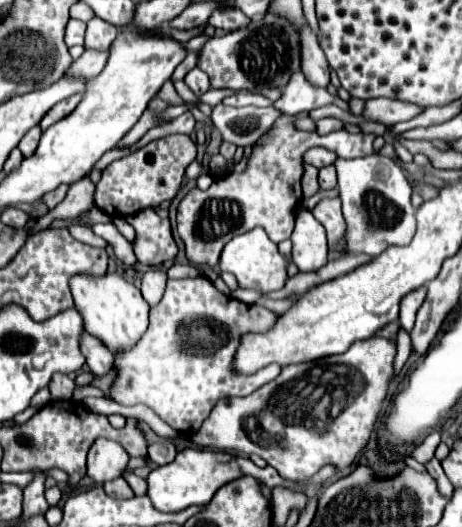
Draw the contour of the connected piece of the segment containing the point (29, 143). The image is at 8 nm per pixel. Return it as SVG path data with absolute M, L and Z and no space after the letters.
M33 126L25 136L23 140L19 142L19 150L23 152L23 156L31 156L39 144L39 138L41 138L41 128L39 126Z

